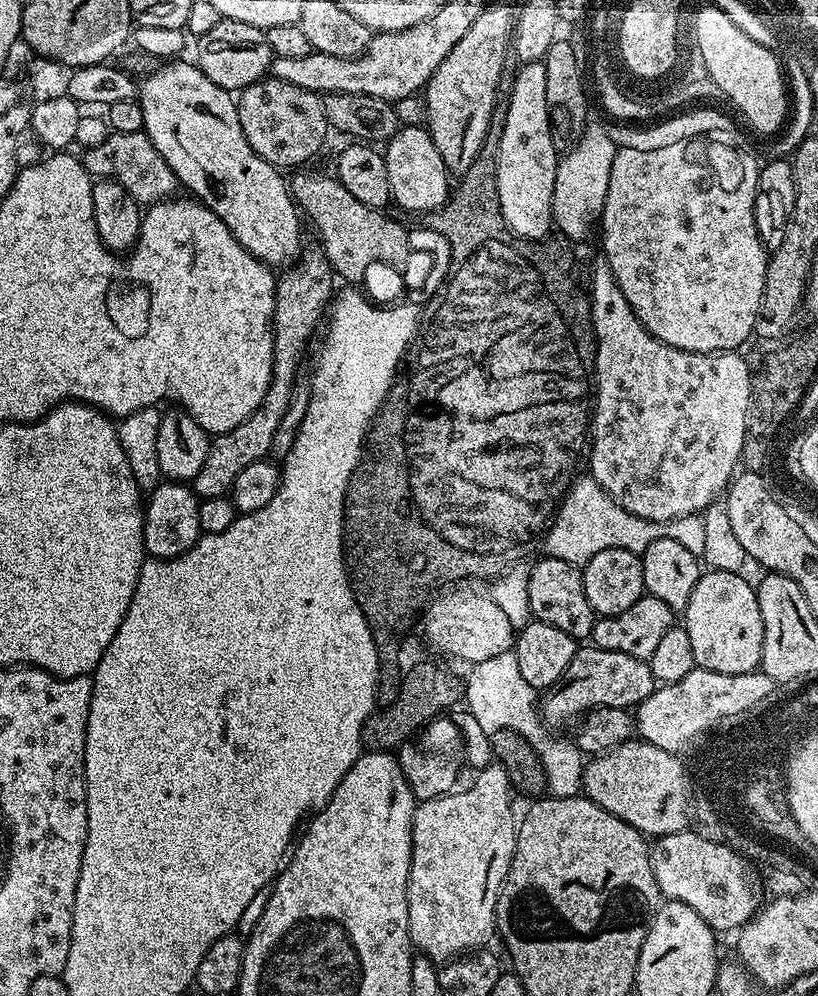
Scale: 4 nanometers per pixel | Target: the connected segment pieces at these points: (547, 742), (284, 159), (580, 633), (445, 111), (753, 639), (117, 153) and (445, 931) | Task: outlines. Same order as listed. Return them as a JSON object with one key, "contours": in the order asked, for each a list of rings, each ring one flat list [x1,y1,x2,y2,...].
{"contours":[[[515,651,503,652,488,660,487,665,477,669,472,684,465,687,464,700,467,711,478,721,489,736,509,732,522,736,538,754,547,778,545,791,549,797,572,797,579,795,583,783,584,756,571,739,554,738,548,734,547,725,540,717,538,692,523,678,518,667]],[[265,78,250,86,241,88,235,97,238,110,238,122,242,122,242,134,246,134,246,142,268,164,287,170,312,160,320,152,324,139,330,135,328,119,324,113,323,99,310,90,302,90,302,86,293,86,290,82,282,82,275,78]],[[545,555,543,559,527,569,528,597,533,617,544,624,558,626,558,630,570,634,577,642,587,641,592,634,594,613,590,602,586,602,583,571,575,564,562,562,550,555]],[[491,3,478,22,466,30,462,42,442,58,442,66,434,70,423,89,426,127,449,173,465,172,480,152,488,123,492,120,492,107,498,103,496,87,504,72,504,51,509,51,513,31,513,9]],[[711,569,698,578,694,594,682,613,682,627,690,634,690,647,694,650,696,667,718,674,746,674,760,668,762,654,762,614,758,610,758,598,753,581,748,581,740,572]],[[112,132,101,144,85,150,82,163,89,176,118,182,141,206,169,199,175,193,172,191,178,188,174,170,166,166,162,154,154,150,154,142,150,142,150,138,144,132,134,134]],[[489,763,487,768,481,768,475,773,472,785,465,792,453,790,442,796,435,796,433,800,421,800,416,805,416,812,412,816,412,857,410,858,410,878,408,879,408,937,412,939,413,949,419,950,433,962,451,961,473,950,479,949,494,936,496,922,496,899,500,897,500,887,508,877,508,870,512,866,512,855,516,849,516,829,518,816,512,813,512,804,508,801,510,785,508,776,499,763]]]}

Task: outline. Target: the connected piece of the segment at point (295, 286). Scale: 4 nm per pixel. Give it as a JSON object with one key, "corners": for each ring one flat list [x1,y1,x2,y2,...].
{"corners":[[319,246,305,247,291,266,279,273,276,282,276,301,272,315,272,377,270,386,262,398,260,407,250,414,234,430,219,433,209,443,206,462,202,470,190,482,192,491,200,498,214,498,231,493,234,478,250,466,250,462,263,460,271,453,272,439,282,418,288,412,296,388,296,375,300,372,300,363,304,360,304,347,312,340,316,332,316,323,320,320,320,311,329,305,333,297,332,263,326,258,324,249]]}

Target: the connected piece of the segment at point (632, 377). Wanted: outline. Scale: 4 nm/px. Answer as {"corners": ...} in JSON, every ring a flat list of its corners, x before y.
{"corners":[[597,258,592,264,592,288,590,287,592,301,592,330,596,338,596,367,594,369,594,411,590,416,590,452,592,448,592,469,590,475,596,480,602,490,622,510,631,516,657,520,659,524,667,524,677,516,694,516,704,510,728,488,732,479,732,471,741,463,743,446,740,439,743,435,744,414,752,408,752,377,753,369,748,369,746,361,740,357,739,351,730,352,691,352,678,350,650,334,646,326,634,314,630,302,626,302,626,294,618,286,614,274,610,270,607,260]]}

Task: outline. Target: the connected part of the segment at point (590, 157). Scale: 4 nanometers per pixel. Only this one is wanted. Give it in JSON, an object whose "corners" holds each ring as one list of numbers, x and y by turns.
{"corners":[[589,126,568,153,559,157,552,199,552,219,572,240,580,240,588,232,588,223,603,212,604,199,610,186,610,166,614,166,617,146,610,142,603,126]]}

